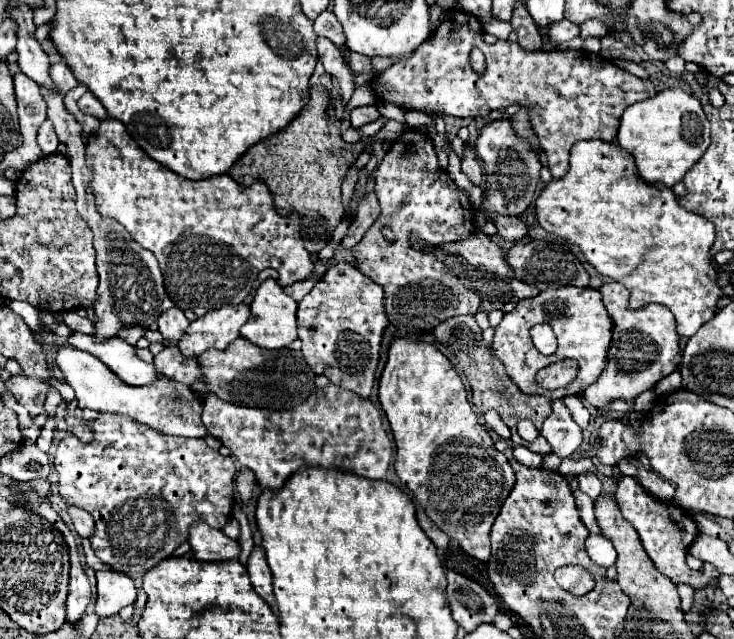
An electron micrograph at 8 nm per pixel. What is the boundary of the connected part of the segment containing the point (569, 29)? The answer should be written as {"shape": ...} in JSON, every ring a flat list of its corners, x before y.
{"shape":[[561,20,561,22,553,22,551,26,547,26,547,34,553,42,567,42,575,36,579,36,579,26,569,22,569,20]]}

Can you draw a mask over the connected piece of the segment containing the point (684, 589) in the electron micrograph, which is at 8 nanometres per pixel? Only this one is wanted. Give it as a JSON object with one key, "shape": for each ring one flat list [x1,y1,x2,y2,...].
{"shape":[[685,584,677,586,677,590,679,590,679,596,681,596,681,610,683,610,683,612,691,610,691,604,693,604,693,594,695,594,695,590,693,590,691,586,685,586]]}

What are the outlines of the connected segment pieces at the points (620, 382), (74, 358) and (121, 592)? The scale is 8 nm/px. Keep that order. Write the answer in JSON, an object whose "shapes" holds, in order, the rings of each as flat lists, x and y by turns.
{"shapes":[[[609,282,599,288,603,296,603,304,613,320,613,340,607,352,607,366,603,374,587,386,583,392,585,402,591,406,607,406,613,400,625,400,633,404,635,398,653,388,663,376,677,370,681,362,681,348,679,348,679,334,675,332,675,318,673,314,659,304,645,306,643,310,629,308,629,292,623,284]],[[69,346,59,348,57,364,63,370,67,384,75,390,79,408,91,408,97,412,127,416,163,434,193,436,193,438,207,436,207,430,201,422,201,400,195,396,195,392,189,386,179,384,167,378,165,374,157,374,157,380,147,386,127,386,117,374,107,370,107,366,99,358]],[[99,570,97,572,97,616,115,616,121,608,135,602,137,590,133,580,123,572]]]}

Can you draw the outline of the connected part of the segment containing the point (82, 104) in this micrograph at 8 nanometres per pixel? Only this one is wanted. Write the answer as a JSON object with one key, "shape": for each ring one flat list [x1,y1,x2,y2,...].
{"shape":[[85,92,81,98,79,98,79,108,81,108,81,112,83,114,91,114,91,116,95,116,95,118,99,118,99,120,105,120,107,118,107,110,103,108,103,104,91,94,91,92]]}

